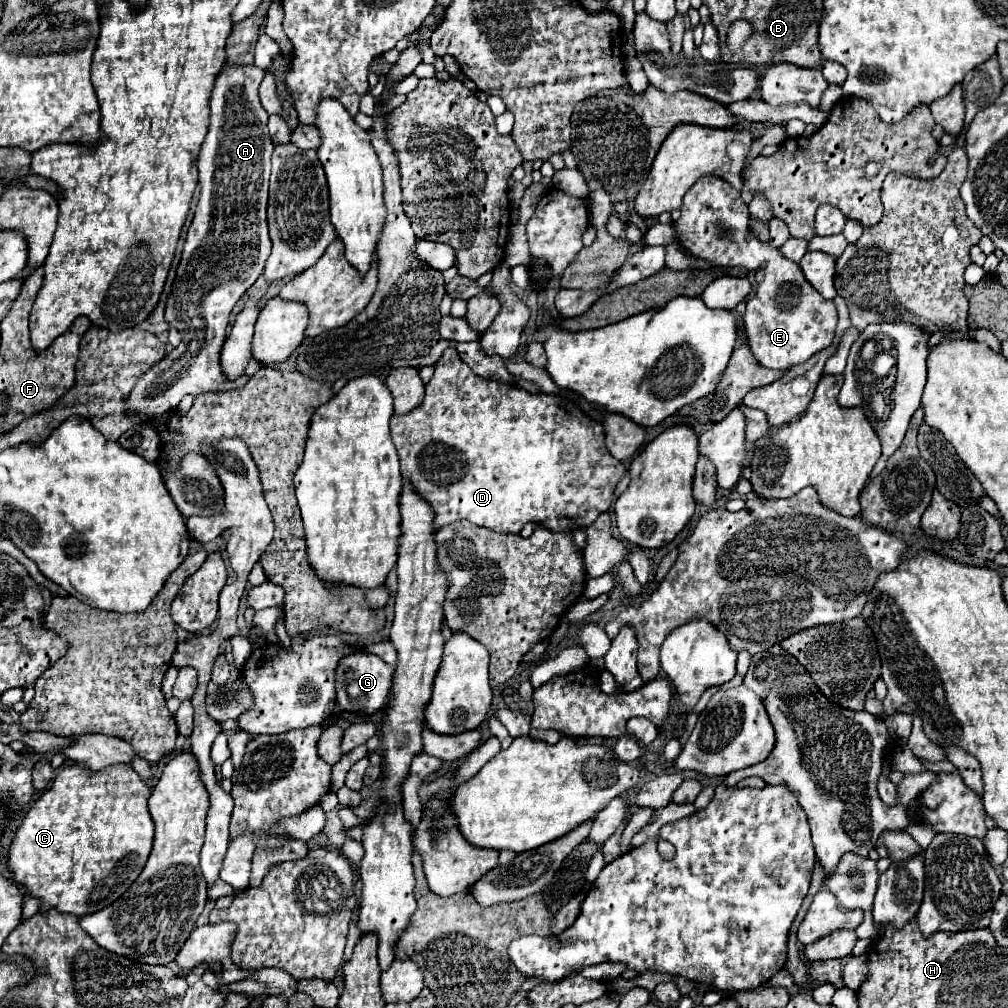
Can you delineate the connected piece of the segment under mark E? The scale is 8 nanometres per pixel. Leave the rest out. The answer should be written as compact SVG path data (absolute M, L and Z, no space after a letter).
M703 175L685 195L683 205L681 205L681 217L673 221L673 229L677 235L677 243L697 259L703 259L707 263L713 263L717 267L727 267L727 265L739 265L755 273L757 281L757 293L747 301L747 311L745 311L745 331L749 339L749 347L755 353L757 361L763 367L769 369L787 369L791 365L801 365L805 363L813 353L825 349L835 333L837 325L837 309L833 301L827 301L821 297L815 287L805 279L803 271L799 271L799 263L787 259L781 255L777 247L771 247L769 243L759 241L751 229L749 229L749 211L747 205L743 203L741 195L727 183L721 181L717 175Z

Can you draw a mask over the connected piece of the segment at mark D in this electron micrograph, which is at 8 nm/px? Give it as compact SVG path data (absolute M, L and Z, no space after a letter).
M453 345L445 349L441 359L435 363L435 373L431 381L425 385L425 397L419 407L409 411L407 415L393 415L391 417L391 437L397 447L399 459L401 459L401 475L403 479L413 487L413 491L423 497L433 513L433 529L441 529L449 523L467 519L475 525L493 529L493 531L503 531L503 533L519 533L525 523L539 523L551 531L575 531L581 527L591 525L599 513L607 511L611 507L611 495L615 485L621 481L621 477L627 473L627 467L617 461L605 447L605 431L603 425L595 419L591 419L587 413L583 413L577 403L569 397L559 397L559 395L545 395L545 393L527 393L525 389L519 389L515 385L503 385L487 379L479 379L461 359L459 353L455 351Z

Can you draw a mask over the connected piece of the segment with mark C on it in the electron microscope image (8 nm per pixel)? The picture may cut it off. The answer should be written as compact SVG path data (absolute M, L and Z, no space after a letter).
M65 765L57 771L57 777L53 779L53 785L41 793L37 797L37 801L33 801L33 805L29 807L21 827L17 829L15 833L15 839L9 847L9 853L7 853L7 865L9 865L9 871L13 873L15 881L21 883L29 895L35 895L35 897L41 897L41 907L39 911L49 911L51 907L63 911L63 913L75 913L77 917L81 915L87 915L87 913L95 913L107 905L111 905L115 899L119 899L127 887L139 877L139 873L143 871L147 859L149 859L149 853L151 853L151 845L153 845L153 819L149 815L149 809L147 809L147 799L151 795L151 789L141 781L141 777L133 771L131 765L113 765L100 771L92 771L83 767L83 765Z

